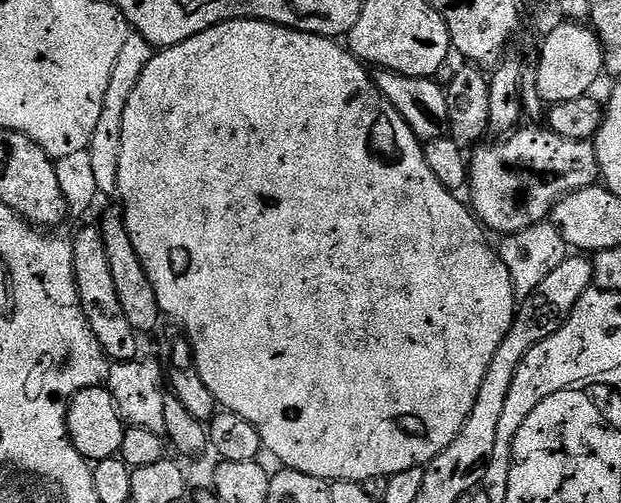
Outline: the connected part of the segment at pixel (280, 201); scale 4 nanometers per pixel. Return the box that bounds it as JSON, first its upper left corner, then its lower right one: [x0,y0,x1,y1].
[117,21,519,482]

